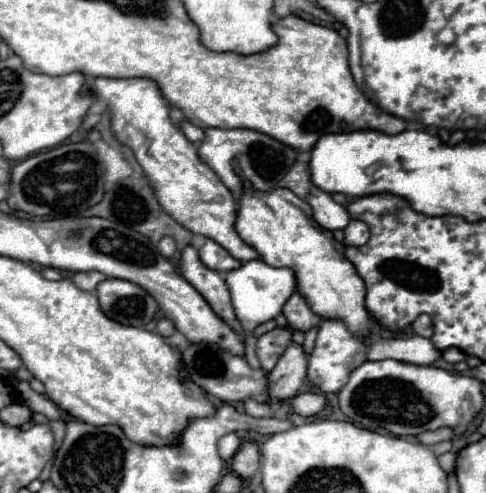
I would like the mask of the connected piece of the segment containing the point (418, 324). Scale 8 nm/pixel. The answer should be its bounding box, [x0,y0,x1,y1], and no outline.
[411,314,433,338]

